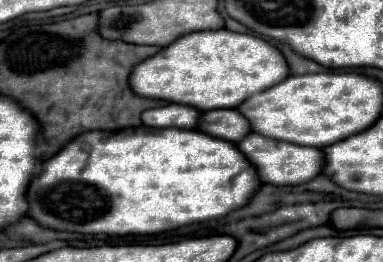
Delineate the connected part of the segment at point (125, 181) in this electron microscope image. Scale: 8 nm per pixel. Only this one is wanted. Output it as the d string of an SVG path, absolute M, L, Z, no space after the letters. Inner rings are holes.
M125 128L125 130L117 130L117 132L83 132L79 136L75 136L71 142L67 142L55 156L51 156L49 160L43 160L35 178L31 180L27 194L25 194L25 202L27 202L27 210L25 216L35 220L39 226L49 228L49 230L59 230L59 232L79 232L79 234L109 234L109 236L127 236L127 234L159 234L165 230L173 230L173 228L181 228L181 226L189 226L189 224L197 224L197 222L207 222L207 220L215 220L221 218L241 206L247 204L249 196L259 188L261 184L257 184L257 180L253 180L253 168L249 168L249 164L245 164L245 156L241 156L241 152L237 152L235 144L225 144L225 140L211 140L211 136L201 136L201 132L197 130L181 130L181 128Z

